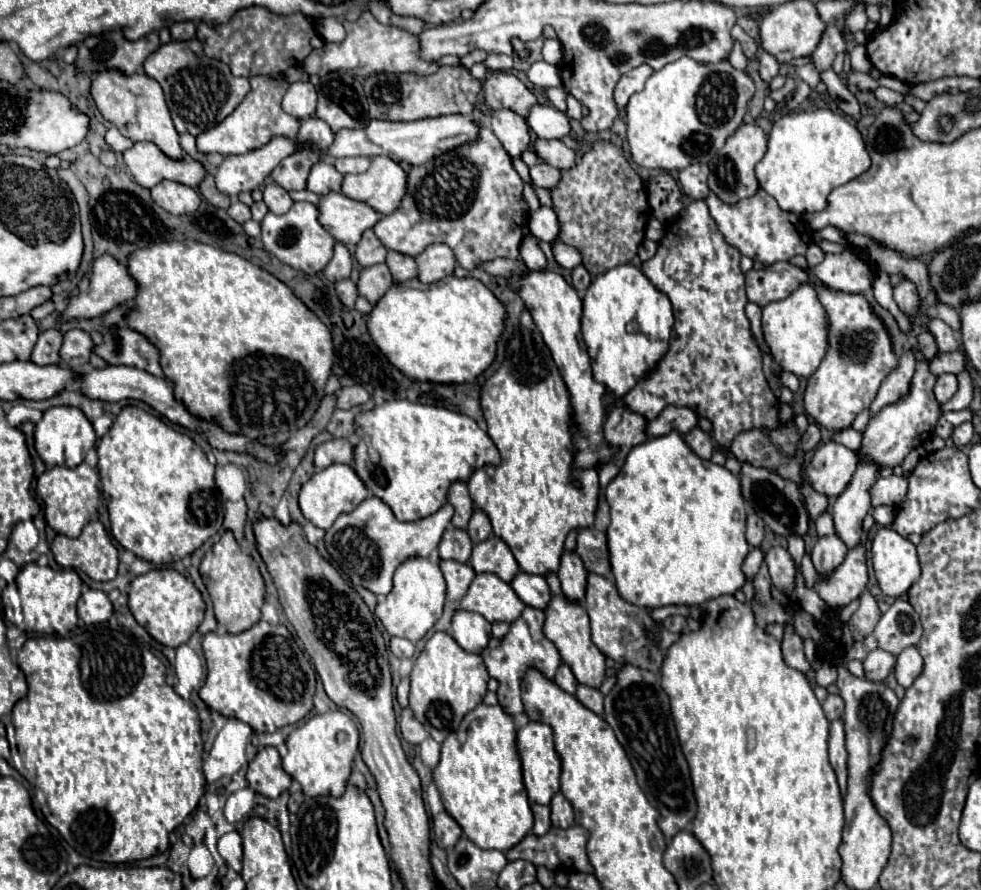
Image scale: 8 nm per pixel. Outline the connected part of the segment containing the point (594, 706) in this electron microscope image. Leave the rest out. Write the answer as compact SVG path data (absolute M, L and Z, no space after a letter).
M579 684L577 686L577 694L581 704L585 704L589 710L593 710L595 714L603 714L603 694L599 688L593 688L593 686L585 686L585 684Z

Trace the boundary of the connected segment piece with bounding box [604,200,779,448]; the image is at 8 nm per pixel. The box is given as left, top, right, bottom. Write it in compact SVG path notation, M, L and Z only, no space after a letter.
M703 200L691 202L673 222L667 224L665 238L659 242L655 256L643 262L641 270L661 292L669 296L673 304L675 324L671 330L669 350L659 364L623 396L623 400L615 400L615 396L607 392L605 404L625 404L629 410L639 412L647 420L657 418L669 404L691 408L713 424L713 438L723 448L729 448L731 440L743 430L779 426L777 398L765 380L761 350L751 336L749 320L745 316L745 304L749 300L745 296L745 274L739 268L739 260L741 252L725 242Z

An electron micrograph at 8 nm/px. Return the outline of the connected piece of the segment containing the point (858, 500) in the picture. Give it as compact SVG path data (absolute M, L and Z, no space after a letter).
M859 458L857 470L833 504L833 520L839 538L847 548L855 548L863 538L863 518L871 508L869 490L879 478L879 466L875 462L863 462Z

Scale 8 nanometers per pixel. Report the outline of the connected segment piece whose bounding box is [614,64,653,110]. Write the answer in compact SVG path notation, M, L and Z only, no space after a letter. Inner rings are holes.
M643 64L643 66L639 66L639 68L621 76L614 89L615 104L617 104L619 110L621 110L621 106L627 104L627 100L633 92L643 90L643 84L651 74L653 74L653 70L647 64Z

